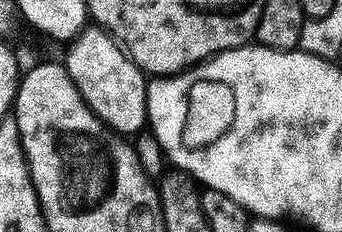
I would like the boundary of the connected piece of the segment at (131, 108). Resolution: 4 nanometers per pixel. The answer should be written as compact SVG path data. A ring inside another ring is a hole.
M86 25L69 44L70 52L64 58L66 71L72 77L82 99L103 123L123 137L133 137L147 126L146 85L147 76L142 68L126 54L109 31Z

